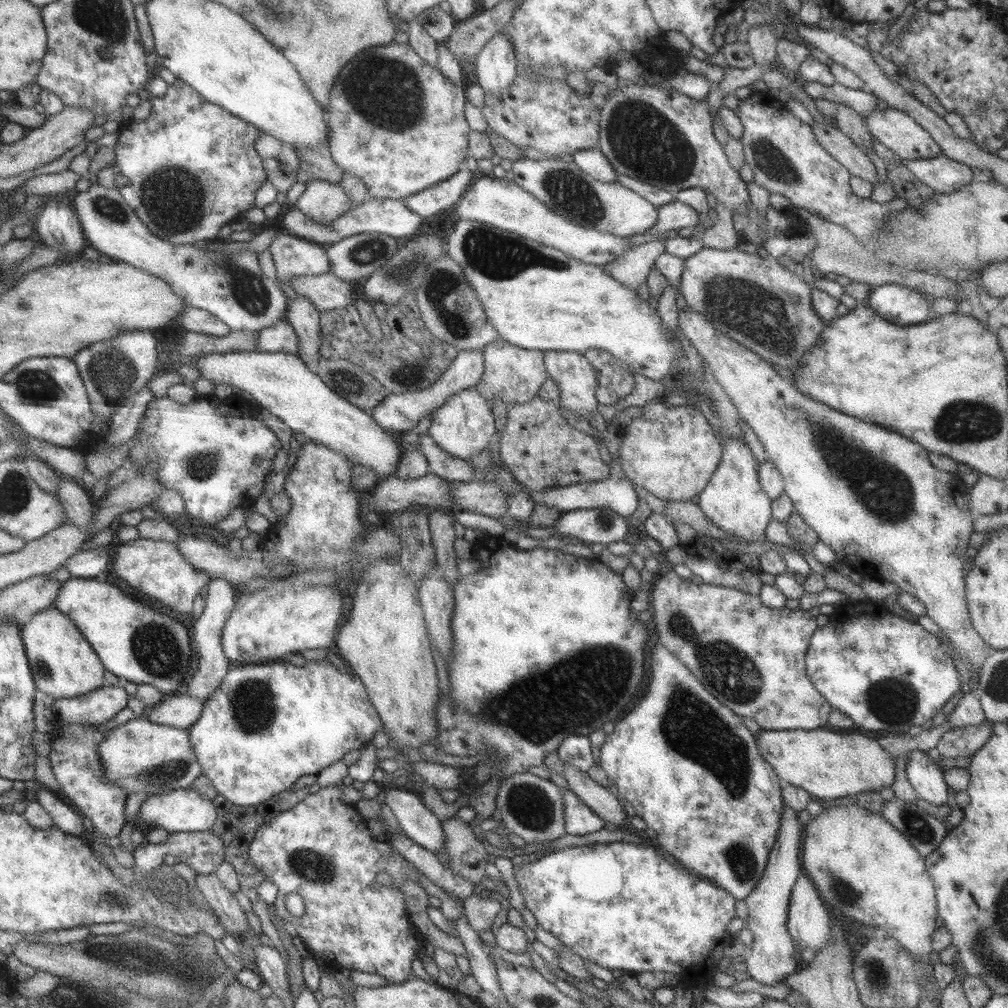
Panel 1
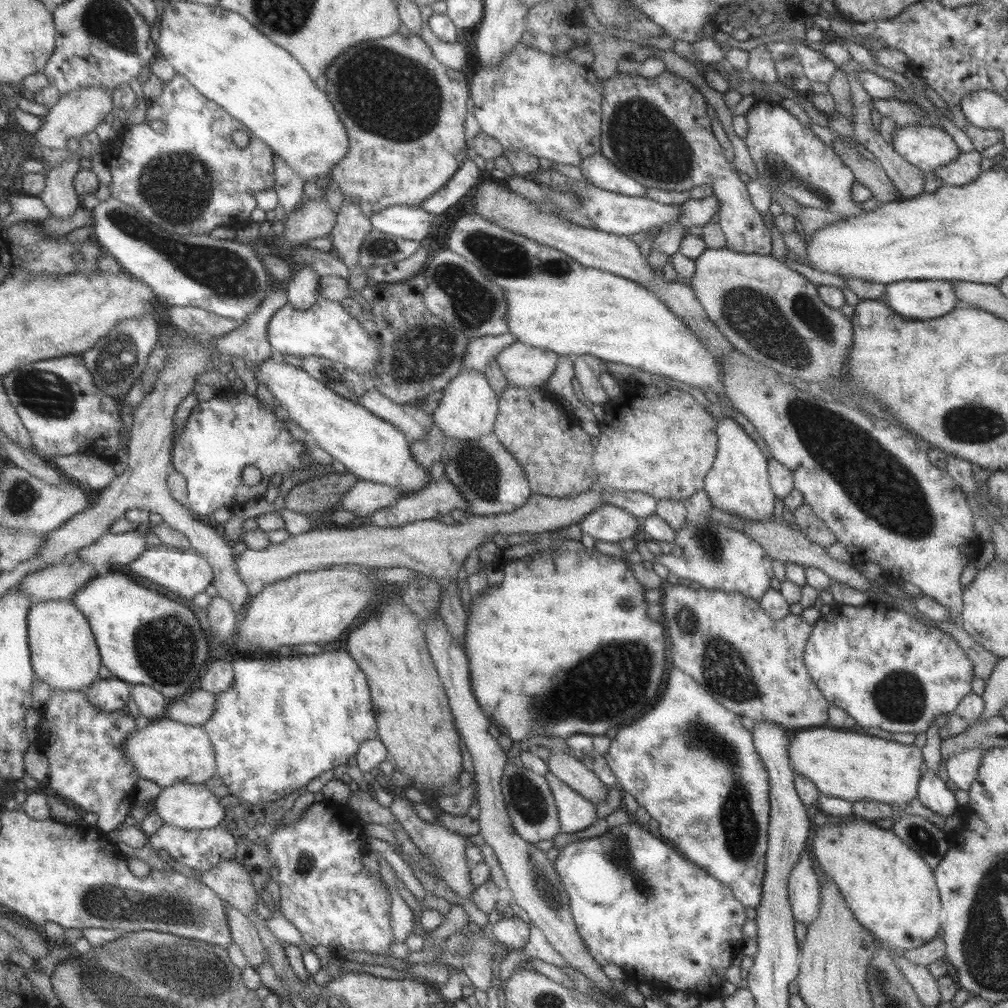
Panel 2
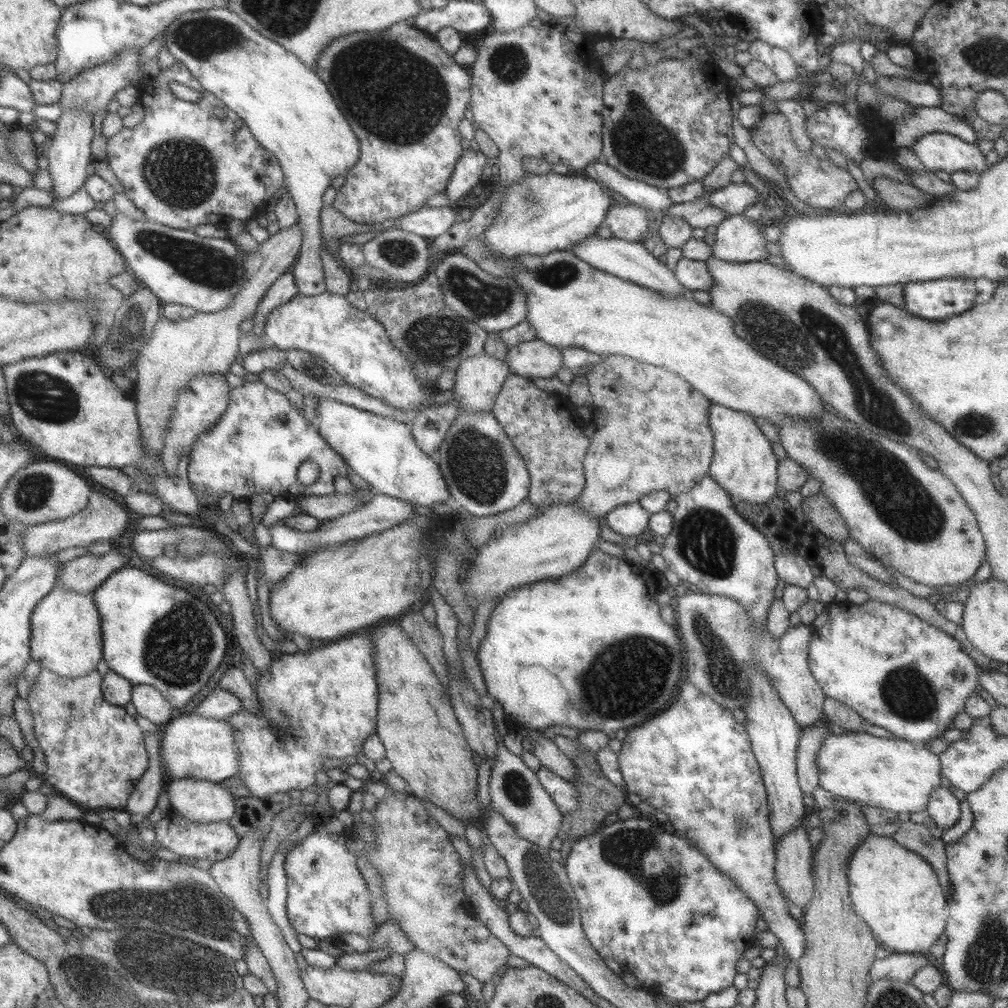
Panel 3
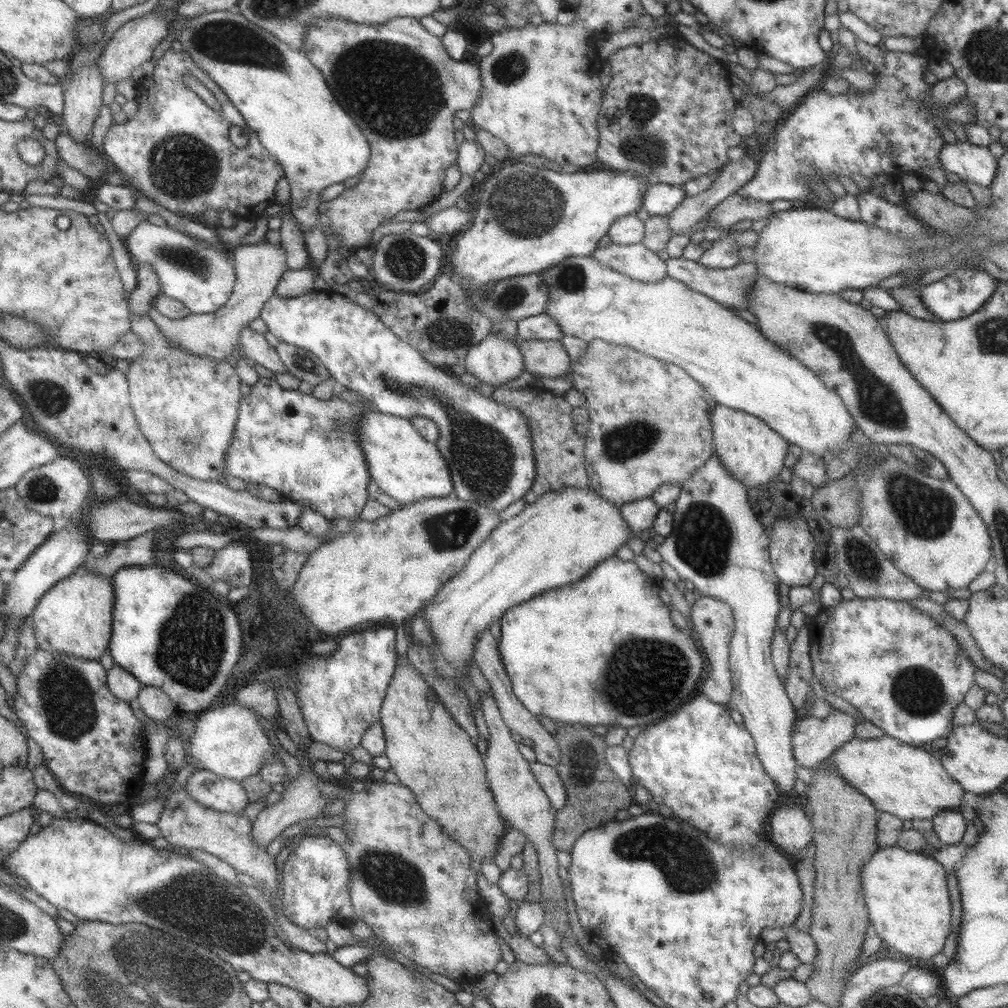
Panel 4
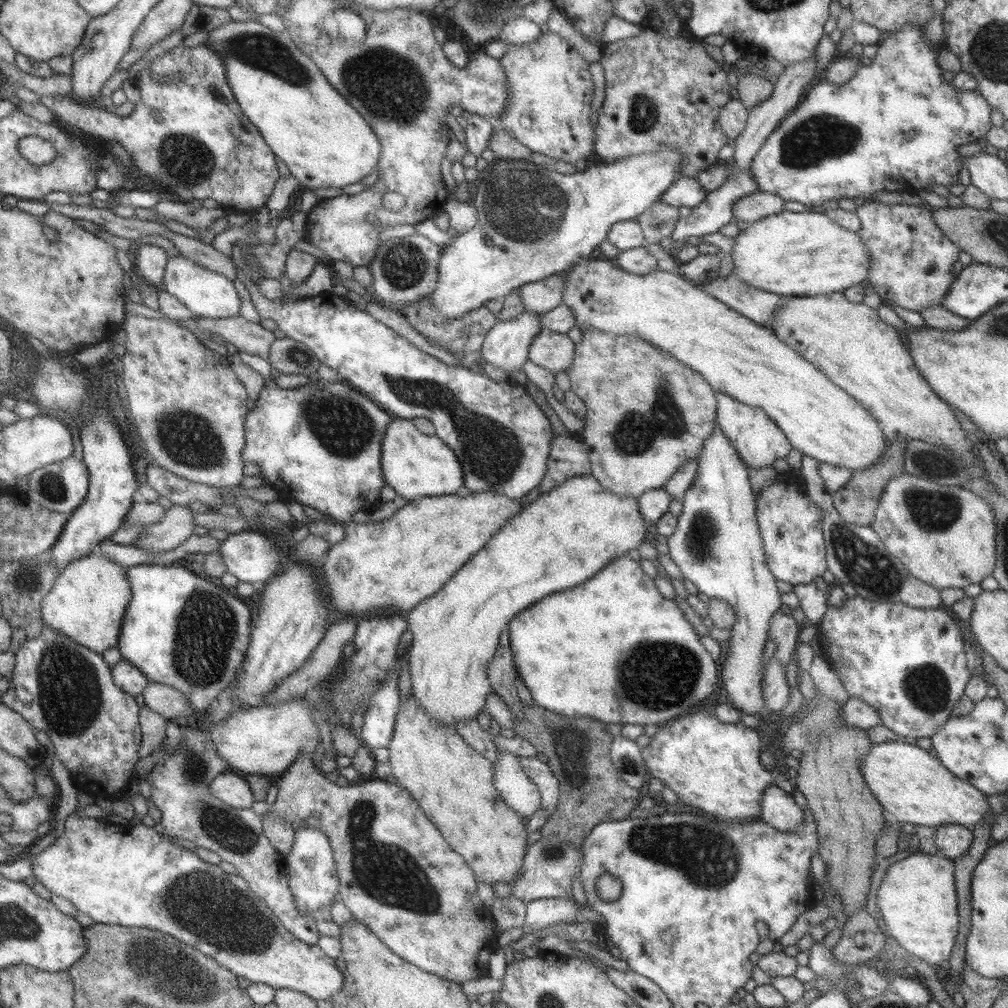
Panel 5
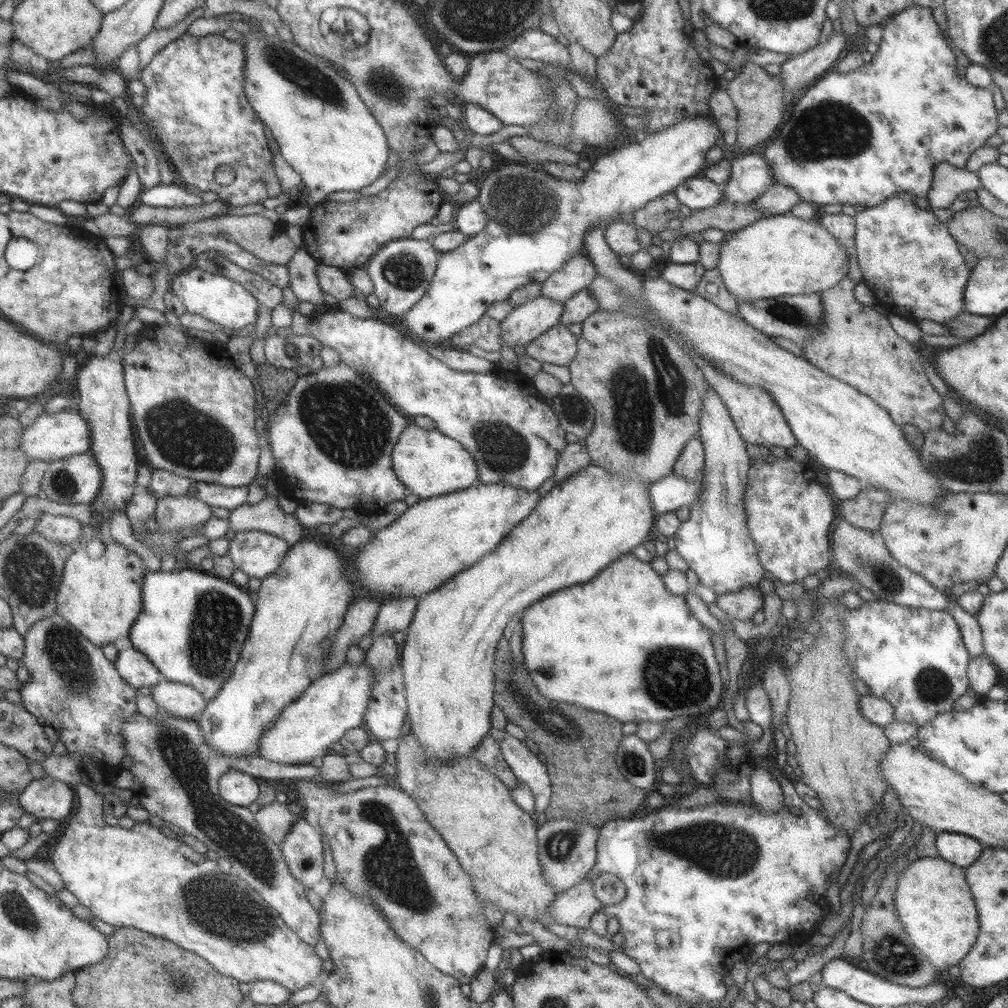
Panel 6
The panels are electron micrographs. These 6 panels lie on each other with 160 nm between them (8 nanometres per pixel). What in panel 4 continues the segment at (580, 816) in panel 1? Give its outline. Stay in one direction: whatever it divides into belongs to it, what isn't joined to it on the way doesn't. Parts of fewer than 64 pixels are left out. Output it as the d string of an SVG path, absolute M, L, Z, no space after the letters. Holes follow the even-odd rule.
M535 761L529 764L529 770L547 796L553 812L563 808L566 800L565 788L563 788L563 782L561 782L556 768Z

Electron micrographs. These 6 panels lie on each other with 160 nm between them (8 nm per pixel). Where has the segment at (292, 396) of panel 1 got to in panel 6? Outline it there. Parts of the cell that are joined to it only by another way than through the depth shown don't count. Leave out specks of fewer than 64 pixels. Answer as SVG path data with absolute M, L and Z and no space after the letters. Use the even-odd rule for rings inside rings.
M408 424L397 437L391 451L391 464L399 482L419 499L441 496L469 488L478 480L477 467L471 455L453 438L441 434L436 428L423 430Z

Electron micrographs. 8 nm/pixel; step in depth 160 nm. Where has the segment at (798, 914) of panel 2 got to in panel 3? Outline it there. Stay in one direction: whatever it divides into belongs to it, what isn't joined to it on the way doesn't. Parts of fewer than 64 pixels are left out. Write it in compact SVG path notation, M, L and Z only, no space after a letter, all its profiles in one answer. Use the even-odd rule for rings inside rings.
M800 824L775 844L774 879L782 896L799 908L806 908L813 894L814 847L807 839L808 828Z

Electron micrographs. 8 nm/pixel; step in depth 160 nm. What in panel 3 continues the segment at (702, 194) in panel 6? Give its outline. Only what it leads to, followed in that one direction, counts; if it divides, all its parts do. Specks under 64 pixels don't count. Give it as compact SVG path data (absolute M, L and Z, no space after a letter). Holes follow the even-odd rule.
M590 162L582 172L596 180L608 190L623 196L630 203L642 206L645 210L653 211L655 215L665 210L671 203L665 189L649 186L646 182L633 180L605 162Z

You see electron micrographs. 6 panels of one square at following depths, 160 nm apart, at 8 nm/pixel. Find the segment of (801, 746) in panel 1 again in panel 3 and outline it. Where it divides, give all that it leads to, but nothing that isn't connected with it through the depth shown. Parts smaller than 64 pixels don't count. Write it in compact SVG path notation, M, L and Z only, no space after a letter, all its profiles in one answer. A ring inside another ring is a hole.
M865 732L825 734L815 754L815 765L819 774L818 786L835 797L857 806L874 806L893 812L917 812L926 808L929 794L941 788L940 761L938 756L925 750L922 744L911 744L905 740L871 736Z

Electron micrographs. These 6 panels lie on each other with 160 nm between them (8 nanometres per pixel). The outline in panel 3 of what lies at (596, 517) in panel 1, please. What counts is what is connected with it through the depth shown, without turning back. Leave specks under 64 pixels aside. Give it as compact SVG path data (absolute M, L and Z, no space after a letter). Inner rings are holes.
M638 502L619 505L610 510L605 516L605 524L621 534L621 536L637 536L641 534L647 526L649 514L639 506Z

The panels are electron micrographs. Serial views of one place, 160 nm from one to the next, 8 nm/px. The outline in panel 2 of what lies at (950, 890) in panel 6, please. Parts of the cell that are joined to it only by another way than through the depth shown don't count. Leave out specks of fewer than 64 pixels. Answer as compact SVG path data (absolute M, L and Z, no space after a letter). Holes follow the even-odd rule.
M861 818L850 822L825 822L820 827L816 826L815 836L811 838L811 856L821 868L821 874L826 874L835 883L855 920L881 945L905 951L925 944L937 934L940 898L932 869L891 829L880 828Z

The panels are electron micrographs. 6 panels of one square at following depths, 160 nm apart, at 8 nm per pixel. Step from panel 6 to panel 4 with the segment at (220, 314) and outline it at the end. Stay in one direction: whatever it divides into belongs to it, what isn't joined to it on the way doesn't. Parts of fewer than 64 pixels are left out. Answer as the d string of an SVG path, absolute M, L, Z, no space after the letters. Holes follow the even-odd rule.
M142 220L122 241L133 264L151 265L157 275L161 293L181 302L190 313L216 312L231 296L236 279L232 252L225 245L200 246L172 227L158 226Z

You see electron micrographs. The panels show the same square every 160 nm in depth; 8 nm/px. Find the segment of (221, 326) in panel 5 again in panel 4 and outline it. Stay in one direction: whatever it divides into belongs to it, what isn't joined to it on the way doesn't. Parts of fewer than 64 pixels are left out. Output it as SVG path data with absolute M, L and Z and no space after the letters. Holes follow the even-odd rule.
M248 326L239 333L238 350L244 358L251 359L259 366L271 371L273 374L288 374L276 350L265 341L263 334L251 330Z

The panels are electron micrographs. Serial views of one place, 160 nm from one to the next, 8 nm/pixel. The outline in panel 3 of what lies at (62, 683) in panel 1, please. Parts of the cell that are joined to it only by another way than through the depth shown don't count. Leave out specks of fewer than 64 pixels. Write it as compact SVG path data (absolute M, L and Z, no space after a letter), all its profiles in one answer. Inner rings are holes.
M55 586L35 605L30 616L30 658L65 678L79 678L96 670L103 657L100 622L90 593L79 594Z

